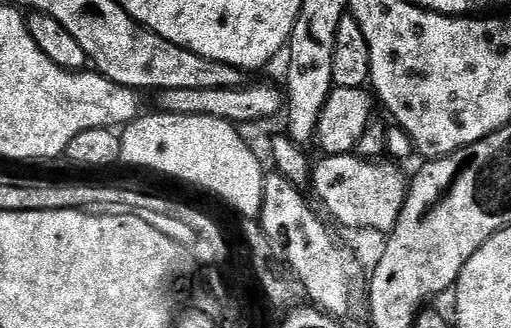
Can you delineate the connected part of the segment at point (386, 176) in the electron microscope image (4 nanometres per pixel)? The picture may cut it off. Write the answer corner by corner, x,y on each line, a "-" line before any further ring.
326,155
321,159
323,161
312,169
312,188
326,204
327,211
346,231
375,229
390,234
398,222
409,190
409,178
399,170
401,168
386,159
363,159
357,155

